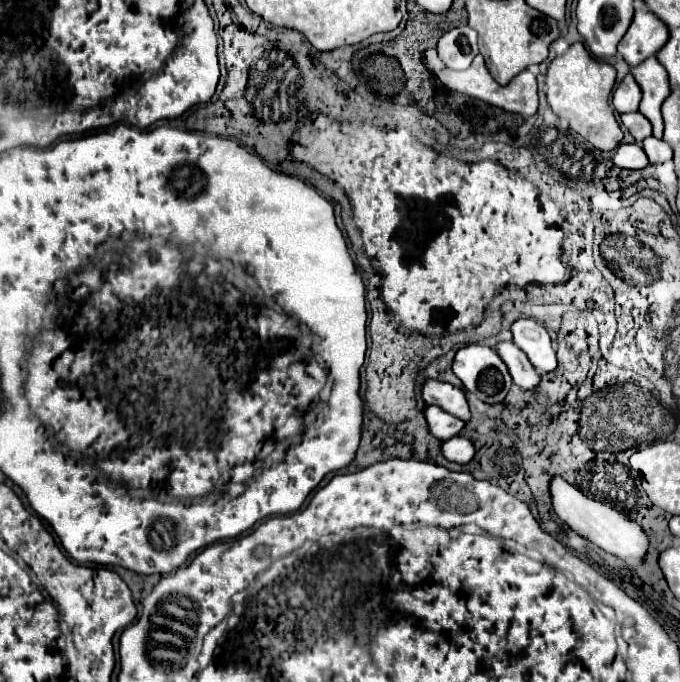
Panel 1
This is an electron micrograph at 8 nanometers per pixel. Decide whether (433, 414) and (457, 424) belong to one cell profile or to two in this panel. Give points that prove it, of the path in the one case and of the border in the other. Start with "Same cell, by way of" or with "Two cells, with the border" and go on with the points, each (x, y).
Same cell, by way of (447, 430), (457, 425)

